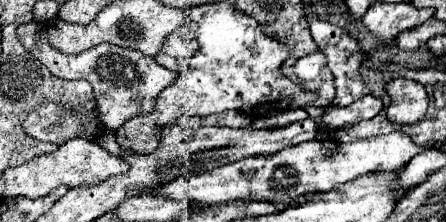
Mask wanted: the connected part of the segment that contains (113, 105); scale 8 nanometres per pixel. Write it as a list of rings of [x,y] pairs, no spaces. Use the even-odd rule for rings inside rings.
[[[40,22],[22,24],[16,28],[16,34],[20,42],[24,44],[24,48],[28,48],[28,52],[36,56],[54,76],[66,78],[66,80],[78,80],[78,78],[88,80],[92,84],[94,98],[98,102],[102,124],[106,124],[112,130],[118,130],[132,116],[152,112],[154,100],[160,94],[160,90],[164,90],[176,80],[176,72],[156,64],[154,58],[138,50],[120,48],[120,46],[112,46],[104,42],[80,54],[64,54],[48,42],[46,26]]]

